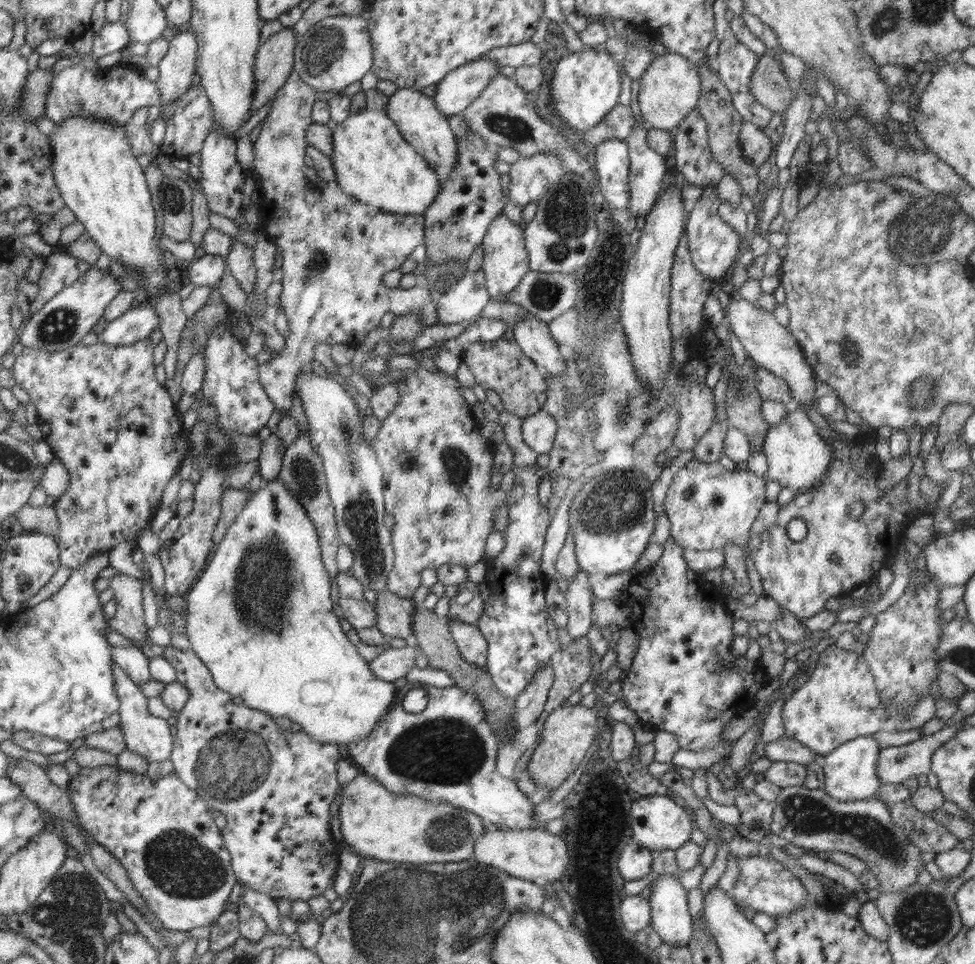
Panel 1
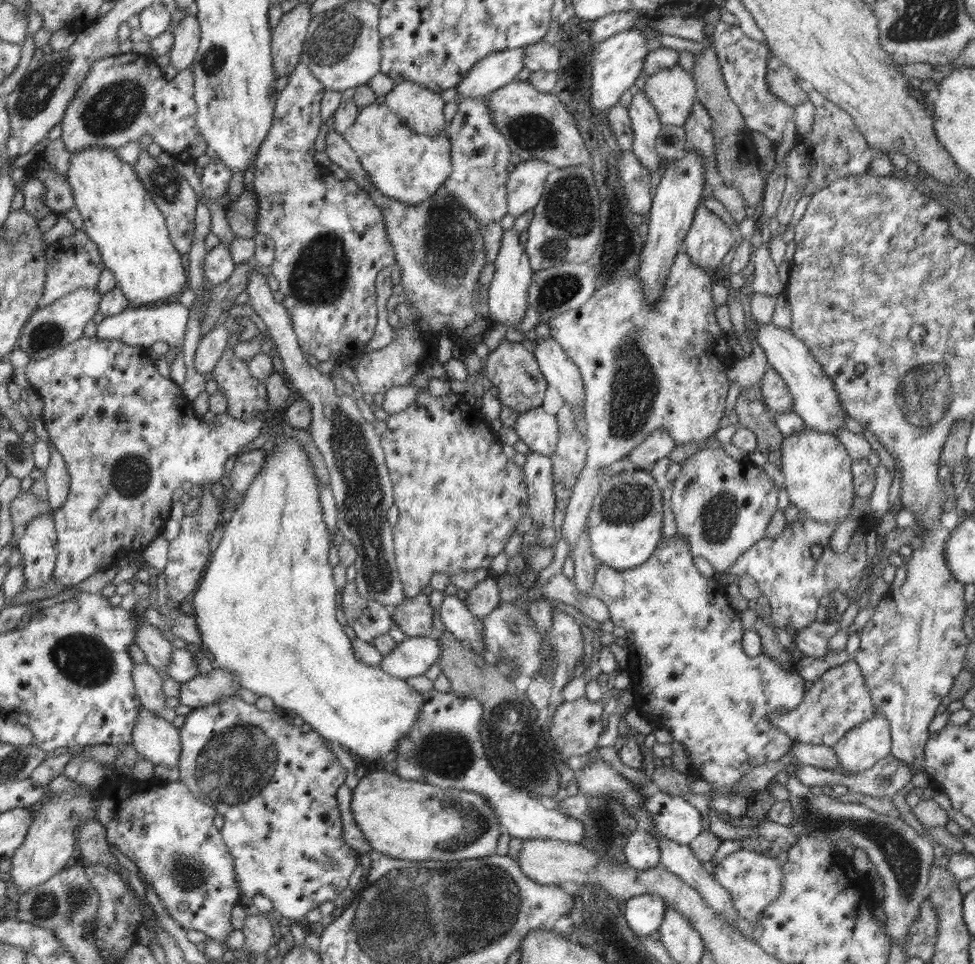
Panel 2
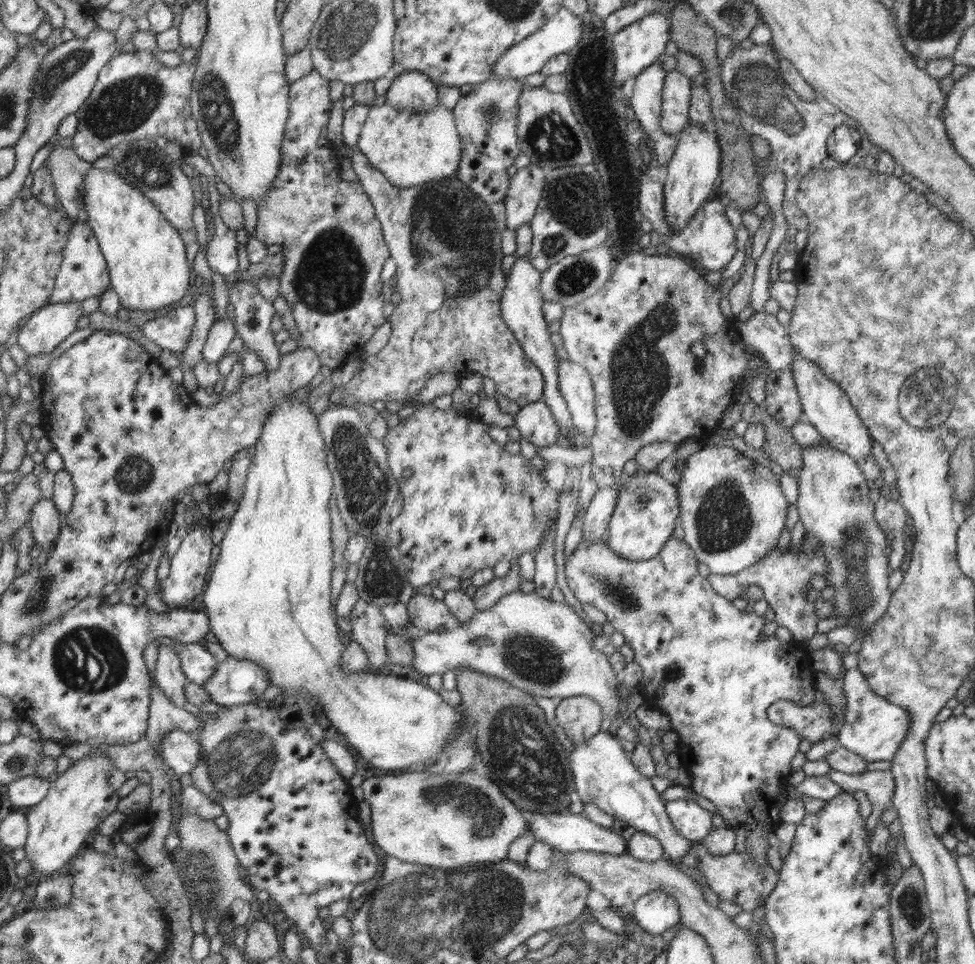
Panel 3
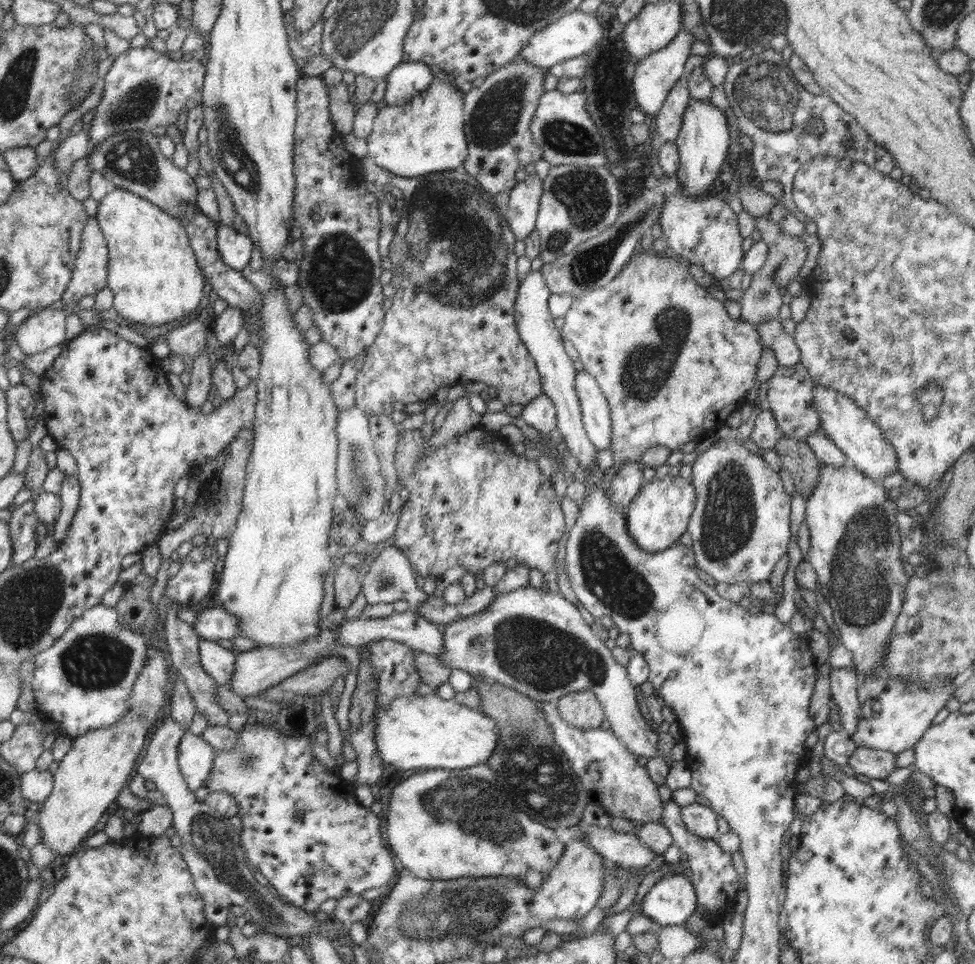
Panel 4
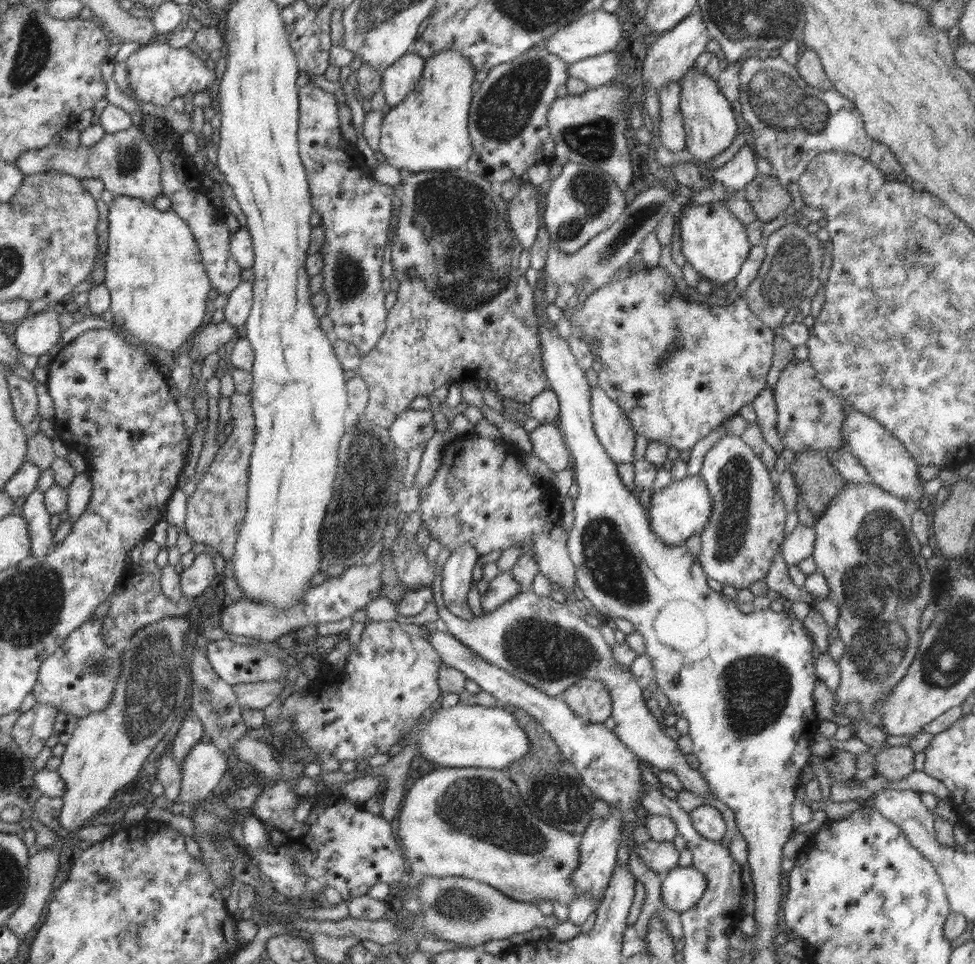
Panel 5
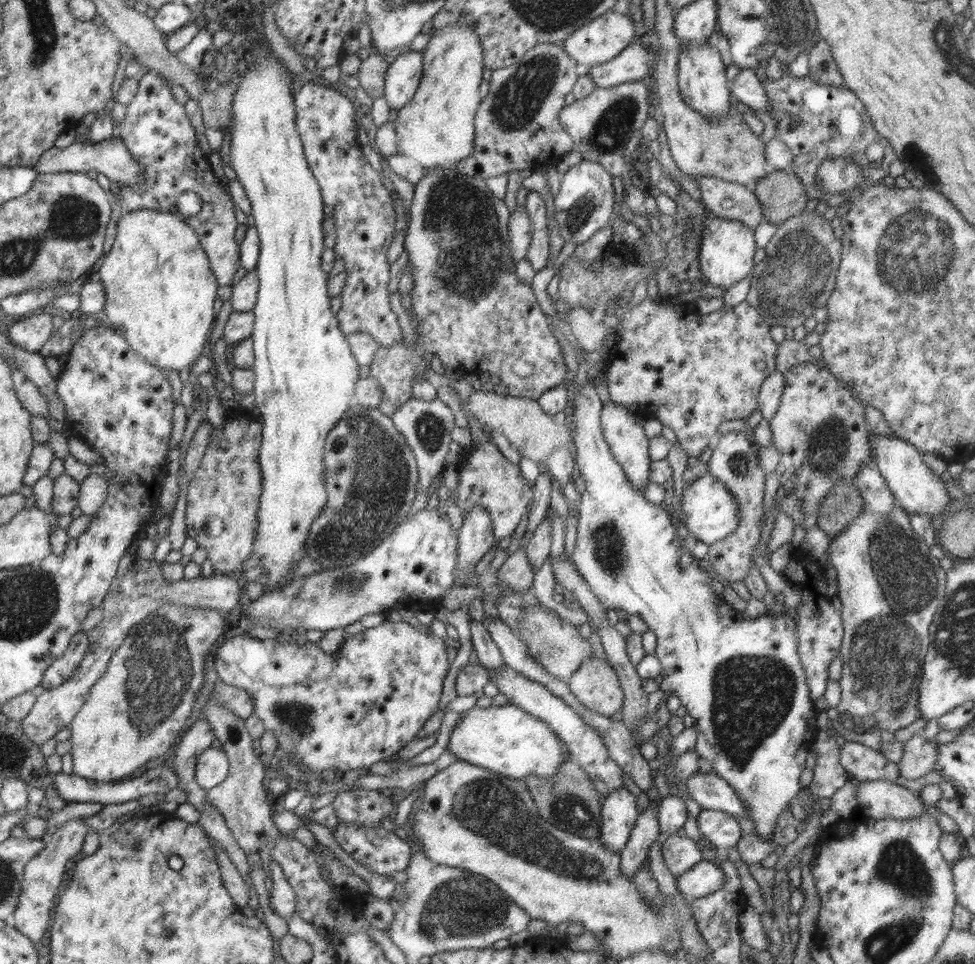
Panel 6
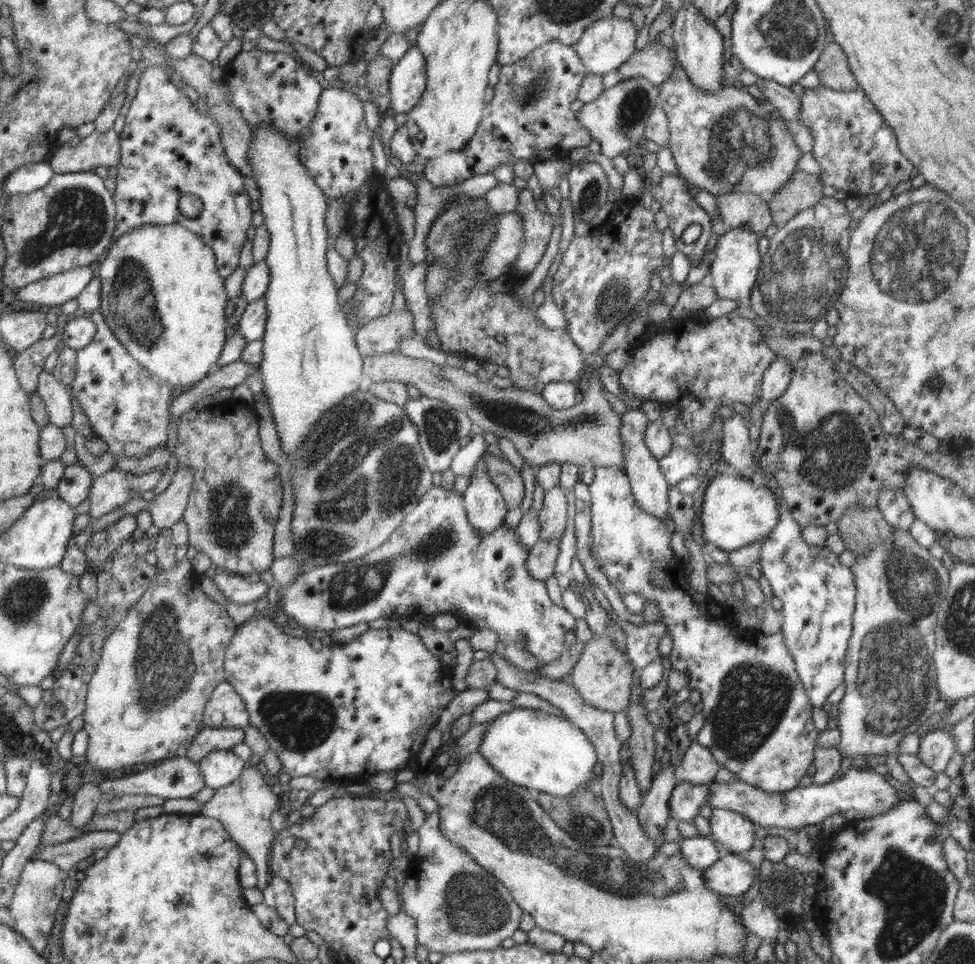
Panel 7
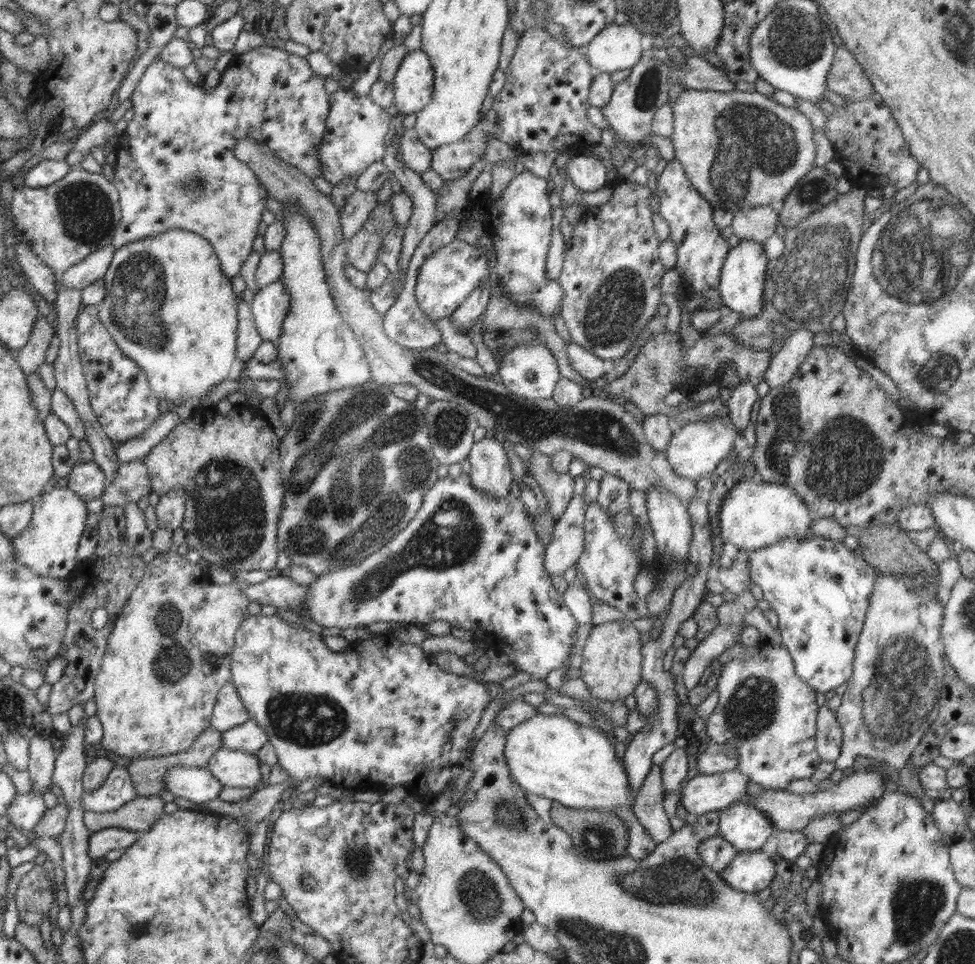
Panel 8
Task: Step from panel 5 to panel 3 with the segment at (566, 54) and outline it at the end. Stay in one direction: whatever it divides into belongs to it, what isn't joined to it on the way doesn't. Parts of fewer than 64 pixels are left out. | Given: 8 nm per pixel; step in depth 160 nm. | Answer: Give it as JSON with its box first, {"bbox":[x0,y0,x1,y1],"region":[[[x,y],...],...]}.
{"bbox":[493,7,582,79],"region":[[[562,7],[554,16],[548,18],[534,34],[524,38],[522,42],[513,44],[508,48],[493,66],[493,76],[497,78],[516,78],[522,79],[534,72],[541,72],[544,63],[558,54],[569,53],[576,48],[576,44],[581,41],[582,21],[578,15],[574,15],[565,7]]]}

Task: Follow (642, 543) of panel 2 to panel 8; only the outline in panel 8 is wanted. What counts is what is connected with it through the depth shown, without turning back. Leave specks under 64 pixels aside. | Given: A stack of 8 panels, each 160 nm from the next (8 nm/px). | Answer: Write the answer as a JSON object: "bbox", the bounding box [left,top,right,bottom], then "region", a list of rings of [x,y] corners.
{"bbox":[720,478,812,552],"region":[[[744,478],[730,488],[720,506],[720,538],[724,543],[732,542],[740,550],[750,552],[763,546],[770,546],[785,538],[809,539],[811,533],[812,512],[792,487],[762,481],[755,483],[751,478]]]}

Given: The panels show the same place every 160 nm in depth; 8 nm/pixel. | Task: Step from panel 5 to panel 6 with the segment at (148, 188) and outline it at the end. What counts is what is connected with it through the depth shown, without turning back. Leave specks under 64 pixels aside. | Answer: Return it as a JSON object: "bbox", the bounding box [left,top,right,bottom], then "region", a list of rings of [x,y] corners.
{"bbox":[33,135,145,185],"region":[[[84,135],[77,139],[68,147],[52,147],[41,154],[38,162],[33,166],[36,172],[77,172],[91,174],[93,171],[105,175],[110,181],[117,182],[119,185],[143,184],[145,182],[145,168],[141,162],[131,155],[124,141],[118,137],[110,137],[100,142],[92,142]]]}

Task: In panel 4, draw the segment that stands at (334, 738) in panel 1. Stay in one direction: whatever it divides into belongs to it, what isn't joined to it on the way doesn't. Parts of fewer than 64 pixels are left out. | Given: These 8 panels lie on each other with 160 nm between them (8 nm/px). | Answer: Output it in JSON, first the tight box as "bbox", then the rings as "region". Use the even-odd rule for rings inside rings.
{"bbox":[214,290,500,771],"region":[[[272,290],[266,295],[262,295],[262,311],[260,311],[260,338],[262,338],[260,354],[260,371],[256,378],[257,401],[255,406],[255,419],[252,422],[253,432],[253,449],[248,457],[245,474],[245,489],[243,492],[242,510],[237,516],[235,531],[229,536],[227,552],[224,561],[224,570],[220,576],[220,580],[216,583],[214,594],[215,599],[219,602],[221,608],[225,608],[228,612],[235,614],[240,621],[241,636],[250,638],[257,644],[255,648],[274,647],[274,646],[294,646],[303,640],[314,638],[321,633],[318,626],[318,611],[324,596],[324,581],[327,573],[332,569],[330,557],[333,549],[330,545],[331,526],[333,525],[332,509],[339,502],[339,492],[337,490],[337,454],[338,454],[338,435],[336,435],[336,426],[338,426],[337,418],[339,408],[331,397],[329,385],[322,381],[324,373],[316,371],[310,365],[310,350],[312,346],[304,340],[305,332],[298,330],[293,322],[294,314],[291,313],[286,296],[280,290]],[[422,690],[411,697],[396,697],[384,708],[375,706],[375,743],[383,764],[394,766],[399,771],[412,769],[456,770],[476,766],[487,761],[500,743],[499,728],[495,720],[478,709],[472,709],[456,703],[453,699],[445,700],[436,691]]]}

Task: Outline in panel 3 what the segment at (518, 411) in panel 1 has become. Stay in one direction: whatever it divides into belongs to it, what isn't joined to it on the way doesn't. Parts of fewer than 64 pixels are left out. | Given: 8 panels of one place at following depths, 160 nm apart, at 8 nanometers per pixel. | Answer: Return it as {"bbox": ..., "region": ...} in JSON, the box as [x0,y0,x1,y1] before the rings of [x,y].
{"bbox":[345,148,544,409],"region":[[[352,148],[349,158],[352,170],[356,172],[359,183],[375,208],[389,248],[389,257],[396,263],[395,286],[401,300],[387,319],[391,324],[388,344],[374,356],[363,356],[359,370],[345,385],[346,396],[365,405],[372,405],[376,400],[407,402],[436,374],[454,373],[458,377],[475,374],[492,379],[495,390],[517,403],[518,409],[542,400],[544,378],[526,357],[500,314],[500,298],[507,283],[507,271],[502,268],[506,255],[502,253],[500,230],[497,230],[490,205],[470,190],[456,174],[399,189],[376,170],[358,149]]]}

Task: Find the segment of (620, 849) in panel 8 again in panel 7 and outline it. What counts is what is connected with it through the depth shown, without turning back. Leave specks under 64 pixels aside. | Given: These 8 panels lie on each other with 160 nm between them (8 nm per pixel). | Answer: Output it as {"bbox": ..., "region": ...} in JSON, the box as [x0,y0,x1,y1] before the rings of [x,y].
{"bbox":[538,788,614,848],"region":[[[580,788],[577,794],[573,794],[572,797],[560,798],[558,796],[552,796],[546,792],[540,792],[538,794],[538,803],[540,807],[552,818],[552,821],[556,822],[556,825],[560,826],[562,830],[584,846],[592,846],[592,848],[598,848],[600,846],[611,846],[612,840],[614,840],[614,831],[609,820],[607,811],[604,807],[604,802],[601,797],[594,796],[594,793],[590,791],[590,788]]]}

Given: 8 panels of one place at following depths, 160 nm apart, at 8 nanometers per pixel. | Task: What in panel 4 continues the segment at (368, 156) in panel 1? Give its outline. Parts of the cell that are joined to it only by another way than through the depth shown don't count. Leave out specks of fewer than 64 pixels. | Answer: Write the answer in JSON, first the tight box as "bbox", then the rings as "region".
{"bbox":[367,78,468,178],"region":[[[434,78],[424,93],[412,101],[380,109],[367,138],[367,154],[382,168],[404,178],[419,177],[432,172],[462,168],[468,154],[463,123],[465,94],[458,87],[460,80]]]}

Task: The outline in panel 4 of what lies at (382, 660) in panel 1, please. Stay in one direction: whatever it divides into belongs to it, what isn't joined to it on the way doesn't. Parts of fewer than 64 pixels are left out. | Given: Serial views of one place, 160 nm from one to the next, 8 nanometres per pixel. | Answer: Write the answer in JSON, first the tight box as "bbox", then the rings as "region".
{"bbox":[438,586,676,766],"region":[[[530,586],[500,593],[482,612],[445,625],[445,631],[443,633],[444,650],[438,659],[446,668],[464,670],[464,672],[467,672],[474,677],[483,676],[487,682],[500,683],[504,686],[509,686],[510,688],[516,689],[518,692],[529,696],[535,702],[556,702],[565,694],[580,692],[581,690],[591,690],[597,696],[598,702],[602,705],[605,719],[610,722],[608,730],[612,731],[616,735],[616,738],[620,740],[624,746],[628,747],[628,750],[631,750],[637,756],[645,756],[646,758],[662,757],[667,762],[668,766],[673,765],[676,762],[671,758],[671,754],[669,754],[669,756],[661,756],[658,752],[658,732],[656,731],[655,726],[644,719],[640,714],[638,702],[636,701],[636,690],[634,689],[635,684],[632,684],[632,681],[629,679],[626,667],[622,666],[619,662],[616,662],[616,659],[612,656],[611,650],[606,647],[604,644],[605,642],[598,636],[596,626],[590,626],[585,623],[578,609],[579,607],[570,603],[570,601],[565,599],[562,594],[558,594],[556,592],[545,592]]]}

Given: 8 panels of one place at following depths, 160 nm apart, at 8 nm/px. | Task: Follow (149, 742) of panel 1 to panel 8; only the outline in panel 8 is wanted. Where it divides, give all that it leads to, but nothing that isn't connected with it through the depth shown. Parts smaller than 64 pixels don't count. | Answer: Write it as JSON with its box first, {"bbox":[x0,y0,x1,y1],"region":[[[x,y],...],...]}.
{"bbox":[207,747,263,788],"region":[[[222,747],[210,757],[207,770],[224,787],[254,788],[263,777],[258,762],[254,753]]]}

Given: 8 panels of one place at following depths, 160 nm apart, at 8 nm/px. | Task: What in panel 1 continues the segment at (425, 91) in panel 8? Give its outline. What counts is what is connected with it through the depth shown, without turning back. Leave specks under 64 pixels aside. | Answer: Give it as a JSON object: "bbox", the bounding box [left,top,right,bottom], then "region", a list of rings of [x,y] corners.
{"bbox":[385,88,458,186],"region":[[[410,88],[398,89],[389,98],[385,113],[392,119],[403,139],[431,166],[441,186],[444,185],[455,169],[458,147],[448,117],[436,108],[434,98]]]}

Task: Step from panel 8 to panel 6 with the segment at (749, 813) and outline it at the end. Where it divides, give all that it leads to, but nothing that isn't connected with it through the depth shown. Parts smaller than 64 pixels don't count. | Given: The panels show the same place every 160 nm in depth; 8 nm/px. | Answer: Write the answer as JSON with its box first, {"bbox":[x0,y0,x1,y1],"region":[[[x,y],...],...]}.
{"bbox":[698,809,743,850],"region":[[[703,809],[698,816],[701,835],[716,848],[728,850],[738,846],[738,842],[742,840],[743,834],[734,815],[720,810]]]}

